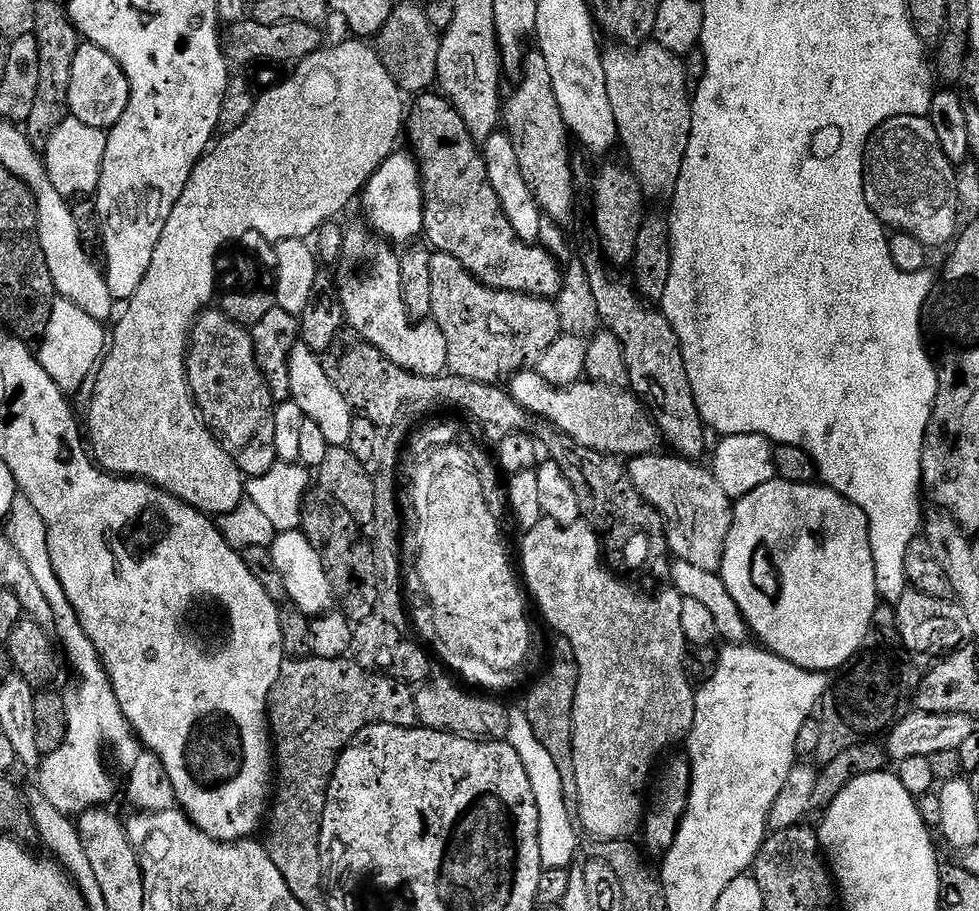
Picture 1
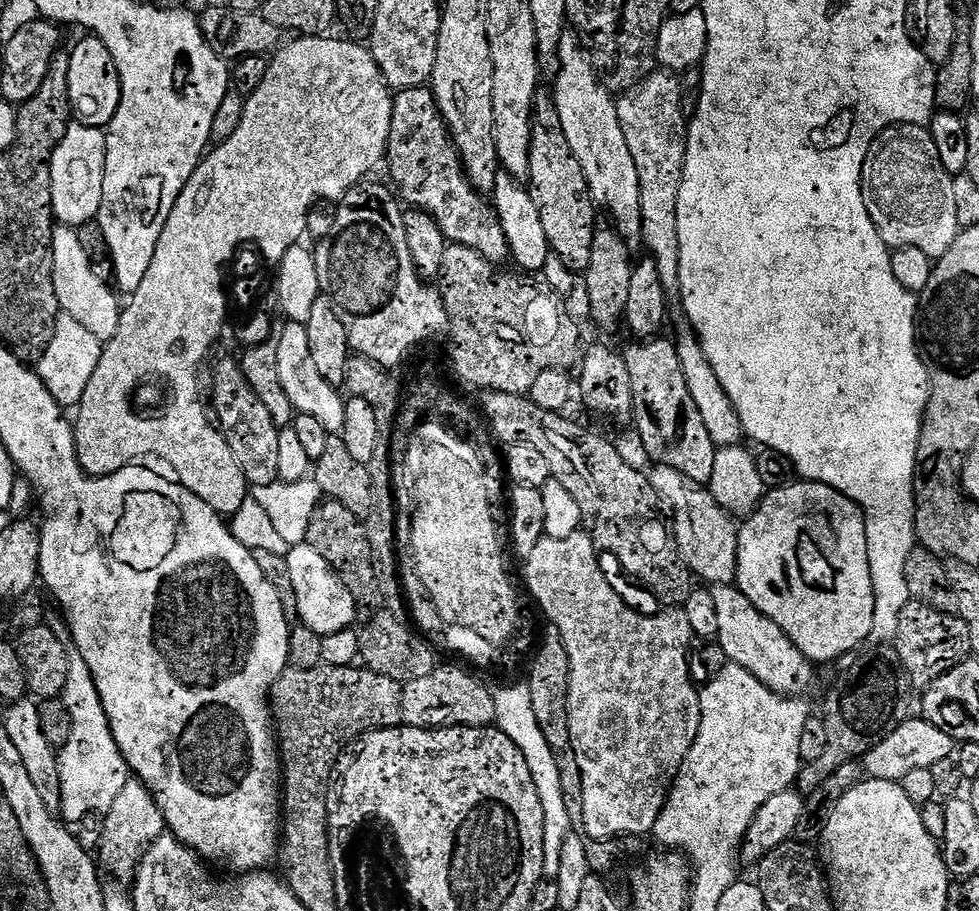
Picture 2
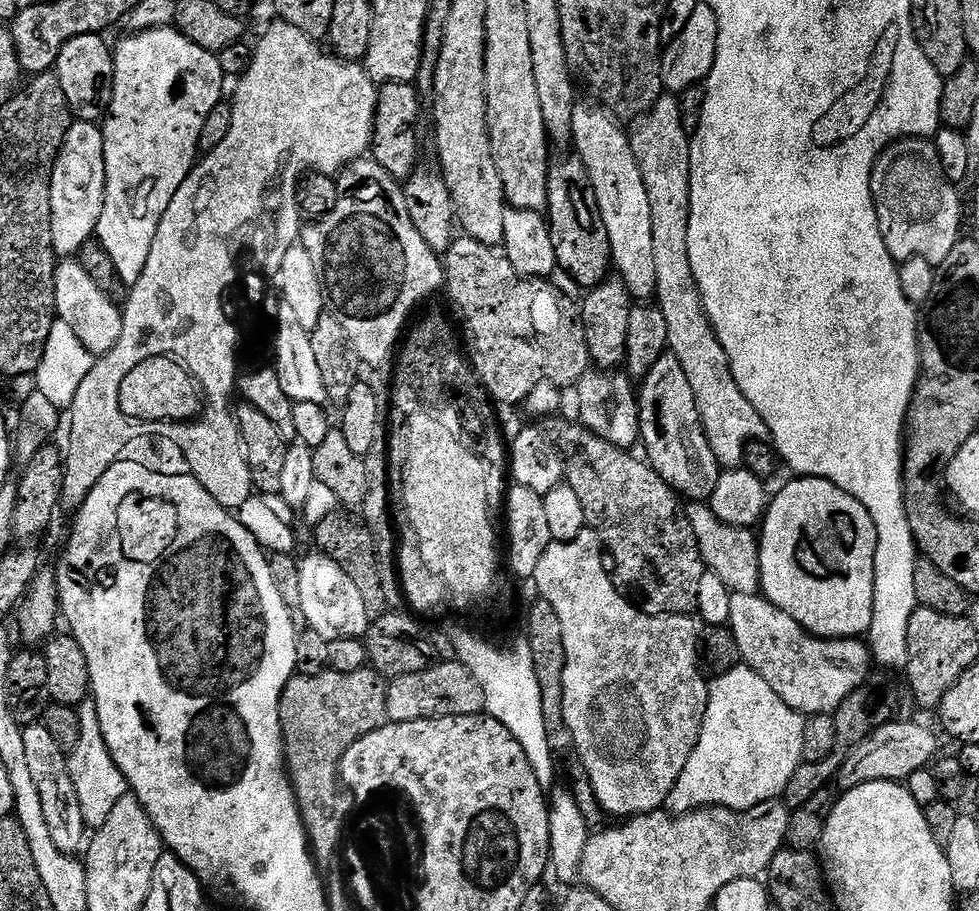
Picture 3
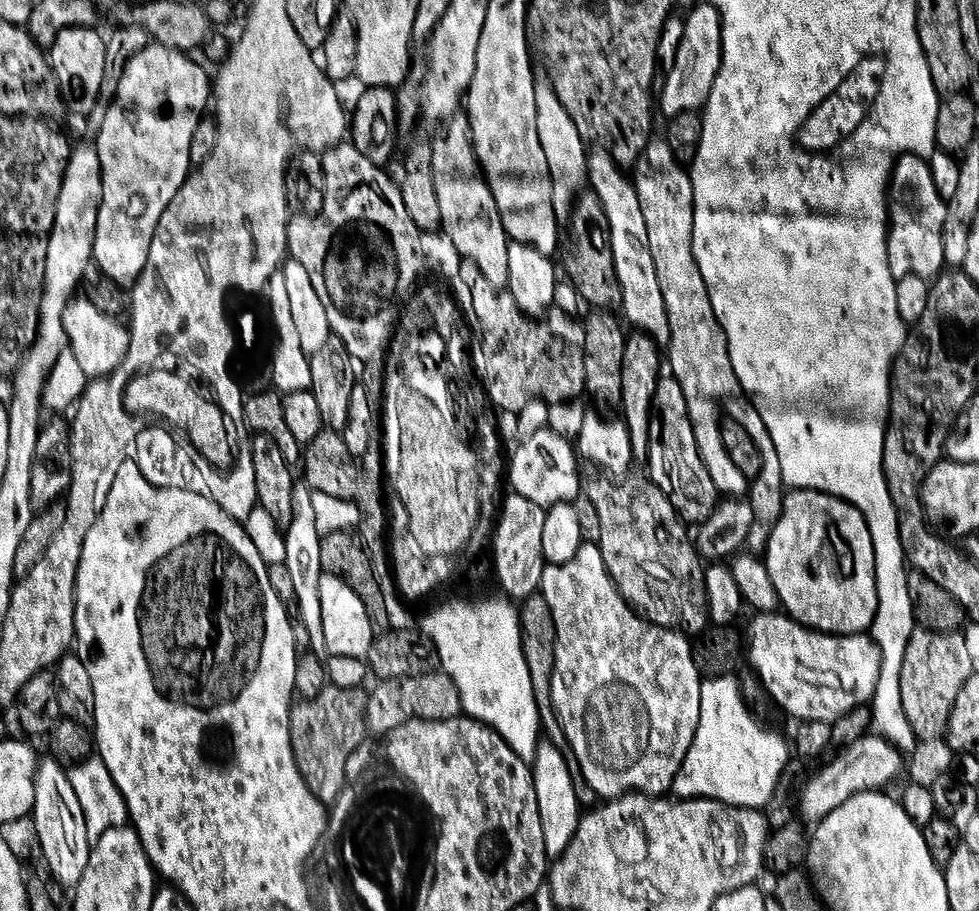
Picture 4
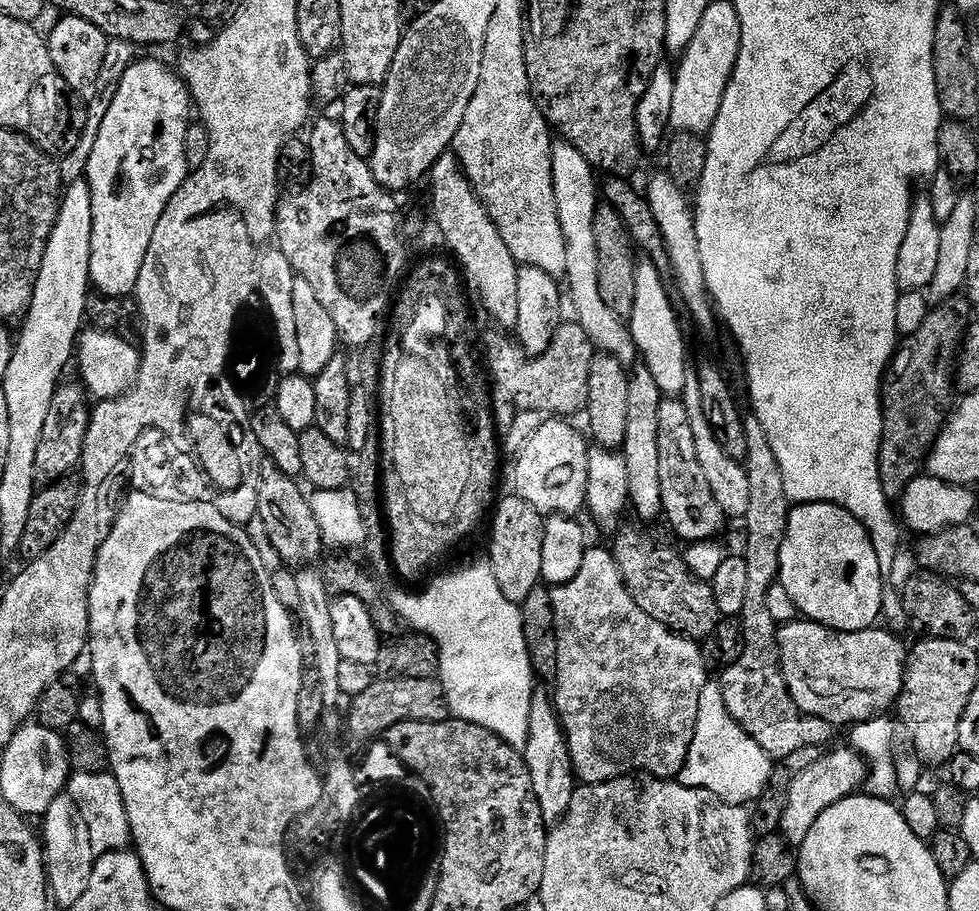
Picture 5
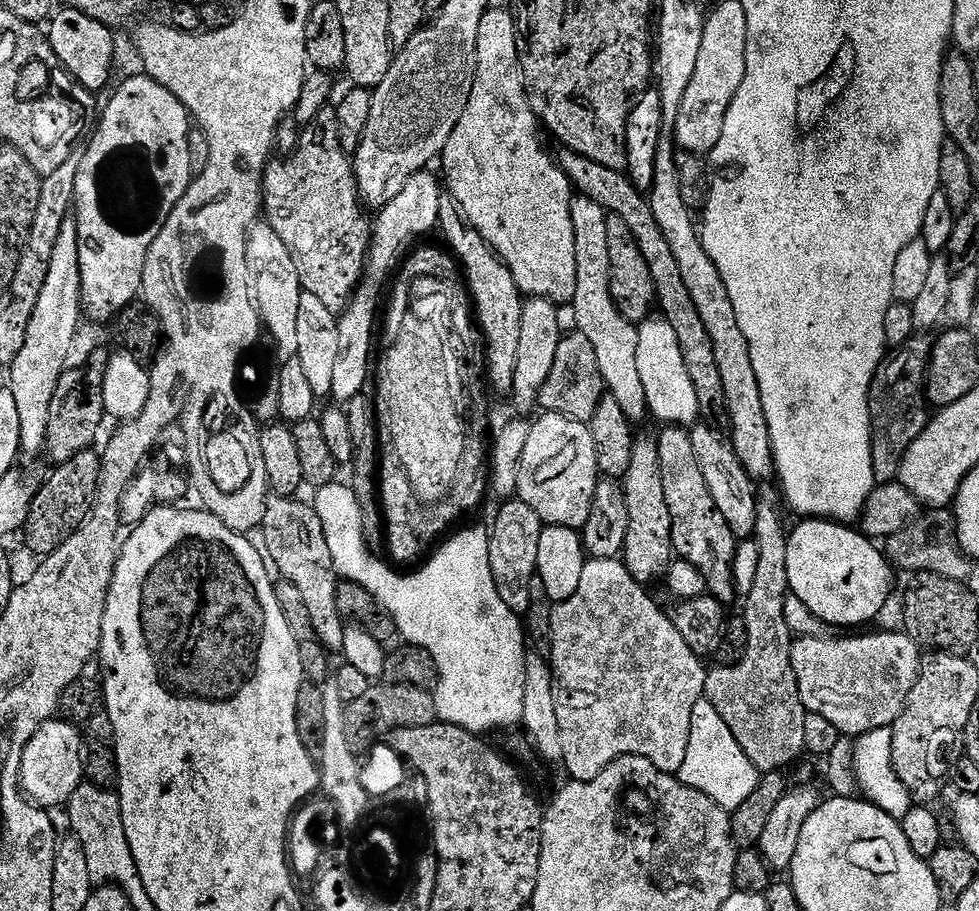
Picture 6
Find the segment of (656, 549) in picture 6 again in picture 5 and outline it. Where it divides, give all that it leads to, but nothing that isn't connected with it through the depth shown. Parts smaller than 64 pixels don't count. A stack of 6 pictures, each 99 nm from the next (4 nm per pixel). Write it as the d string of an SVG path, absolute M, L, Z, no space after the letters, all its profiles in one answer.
M643 362L631 369L628 424L626 426L626 442L622 454L626 458L626 470L630 477L630 498L628 503L631 511L636 511L640 520L660 520L662 506L662 469L658 462L658 410L662 410L665 395L654 382L654 376Z

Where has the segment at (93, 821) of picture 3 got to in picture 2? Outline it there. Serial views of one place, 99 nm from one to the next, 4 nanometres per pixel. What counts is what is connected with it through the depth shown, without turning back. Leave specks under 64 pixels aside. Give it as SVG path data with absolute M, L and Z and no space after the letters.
M70 659L62 703L72 719L72 732L58 752L62 778L58 812L65 821L73 822L72 820L84 820L95 812L108 812L110 806L114 806L114 798L118 798L122 786L126 786L130 769L122 750L118 750L118 742L114 742L114 734L110 730L98 686L94 682L90 666L86 666L84 660Z

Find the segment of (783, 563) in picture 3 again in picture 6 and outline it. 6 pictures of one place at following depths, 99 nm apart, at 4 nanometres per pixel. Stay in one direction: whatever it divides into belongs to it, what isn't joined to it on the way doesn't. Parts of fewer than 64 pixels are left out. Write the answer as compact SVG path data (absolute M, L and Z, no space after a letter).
M804 518L799 521L801 523L797 526L796 529L791 529L788 532L788 545L786 546L786 574L788 575L788 591L796 595L807 607L807 609L811 610L813 614L816 614L818 618L822 620L822 622L828 624L829 626L835 626L837 624L837 629L840 630L852 630L855 624L868 624L872 619L875 618L876 615L879 614L880 611L884 608L884 603L888 600L888 595L892 592L892 572L894 573L893 565L890 563L888 557L886 557L885 553L881 551L879 547L873 541L869 540L867 536L864 535L863 532L857 530L855 527L835 523L830 519L811 519Z

